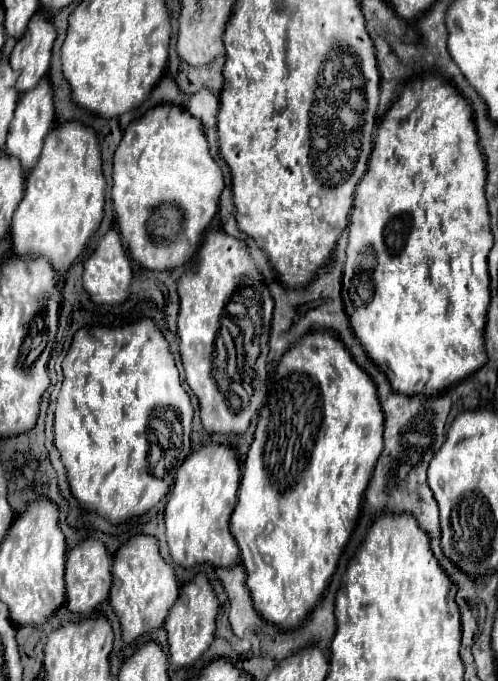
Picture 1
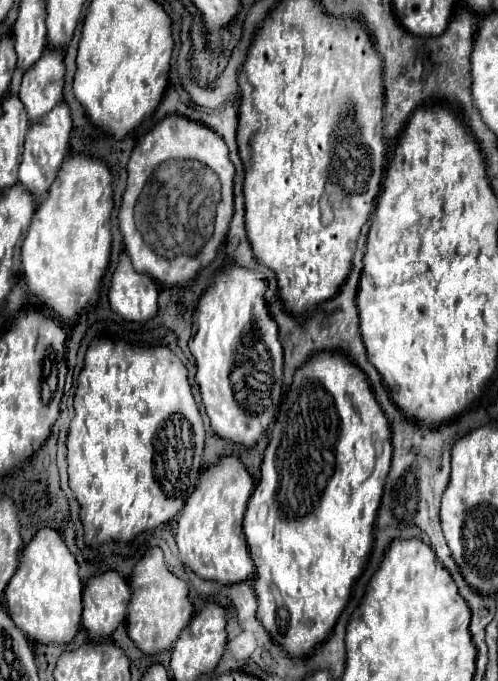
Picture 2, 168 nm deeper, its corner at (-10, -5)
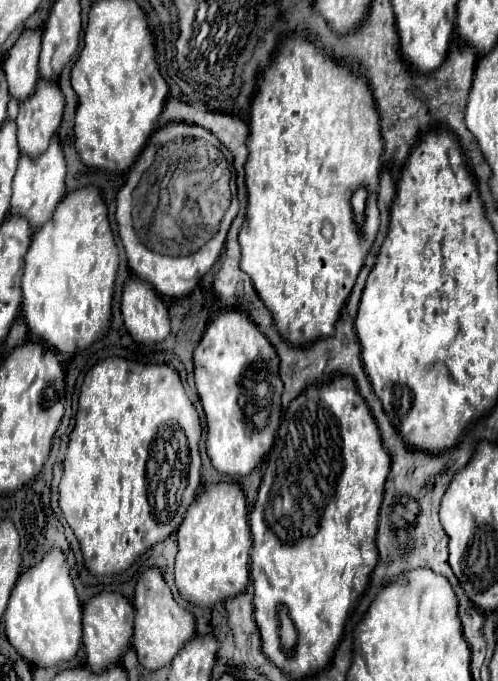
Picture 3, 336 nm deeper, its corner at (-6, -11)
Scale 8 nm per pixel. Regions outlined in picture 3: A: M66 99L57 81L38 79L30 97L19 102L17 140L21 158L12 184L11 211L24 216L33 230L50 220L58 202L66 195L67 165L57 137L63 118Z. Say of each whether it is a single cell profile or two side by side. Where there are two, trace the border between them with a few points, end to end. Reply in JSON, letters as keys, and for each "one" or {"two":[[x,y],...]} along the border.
{"A":{"two":[[56,135],[49,140],[45,149],[37,155],[21,155]]}}

